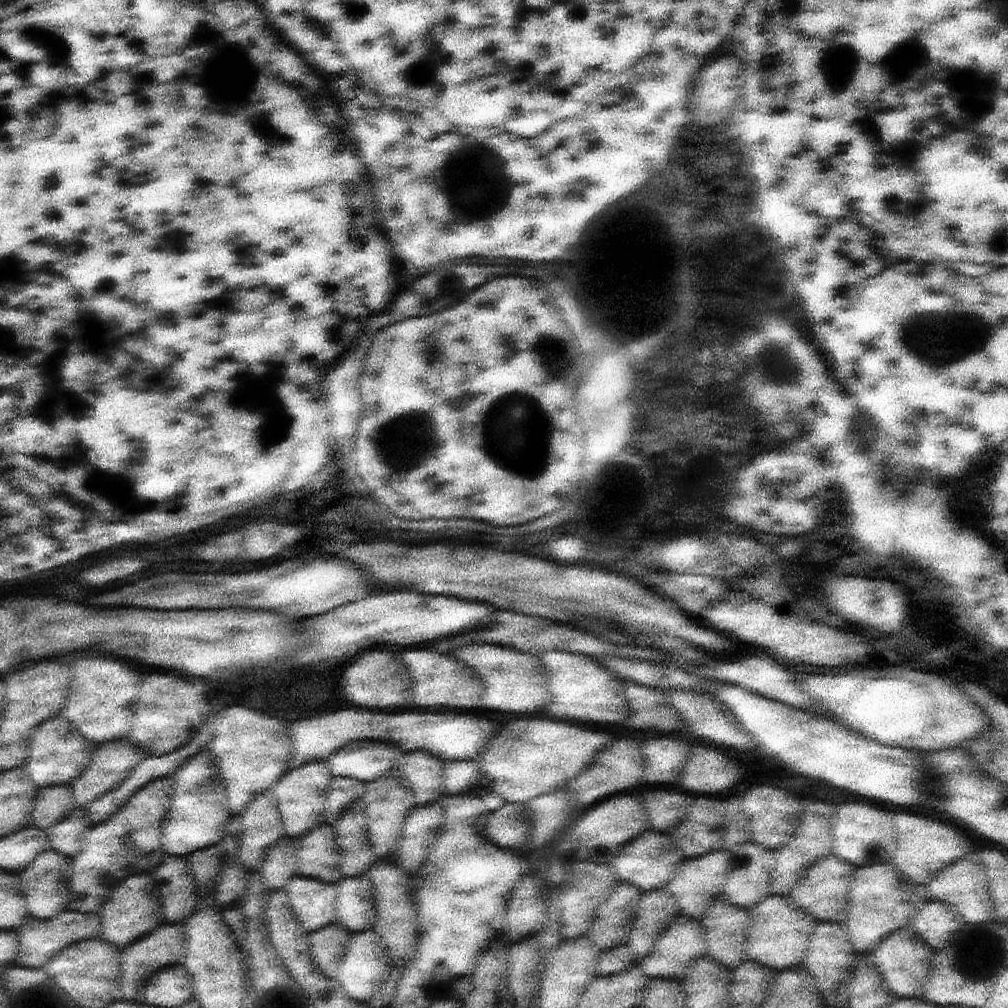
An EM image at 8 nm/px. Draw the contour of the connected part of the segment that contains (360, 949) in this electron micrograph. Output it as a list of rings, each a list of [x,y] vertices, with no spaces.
[[[373,928],[369,932],[355,933],[352,951],[344,956],[340,967],[340,980],[343,980],[348,994],[358,1002],[372,1004],[376,994],[380,994],[380,990],[384,990],[386,978],[389,978],[391,974],[392,961],[389,958],[388,946],[385,944],[384,938],[380,937],[380,934],[377,934]]]

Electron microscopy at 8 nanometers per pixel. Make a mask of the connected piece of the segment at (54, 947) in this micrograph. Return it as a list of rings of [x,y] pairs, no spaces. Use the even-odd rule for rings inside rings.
[[[64,911],[60,918],[48,920],[45,918],[32,918],[28,926],[18,930],[18,958],[15,966],[22,964],[25,967],[46,968],[47,958],[54,958],[66,946],[74,942],[97,939],[103,936],[103,915],[101,913],[84,913],[79,911]]]

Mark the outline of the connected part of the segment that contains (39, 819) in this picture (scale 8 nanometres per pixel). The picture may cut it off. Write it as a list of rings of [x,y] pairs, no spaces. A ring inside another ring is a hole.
[[[78,778],[70,780],[70,782],[56,782],[54,786],[38,786],[38,794],[36,794],[36,806],[32,806],[32,820],[36,824],[32,824],[37,828],[50,830],[57,824],[62,824],[68,816],[71,816],[76,809],[84,808],[78,804],[78,798],[76,798],[76,788],[74,788],[74,782]]]

